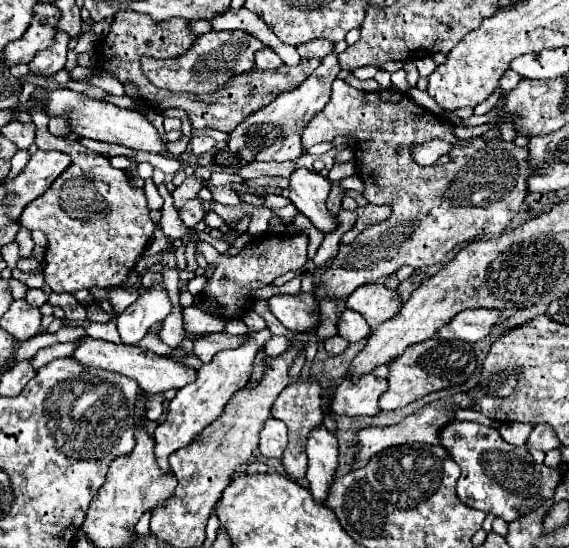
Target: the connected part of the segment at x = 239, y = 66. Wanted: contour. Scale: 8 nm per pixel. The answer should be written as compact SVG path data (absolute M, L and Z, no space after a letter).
M232 30L232 32L206 32L194 40L194 44L178 58L170 60L152 60L144 58L142 68L148 80L160 88L172 92L190 92L190 94L216 94L220 92L232 78L238 74L250 72L254 68L254 58L258 50L266 46L248 32Z

